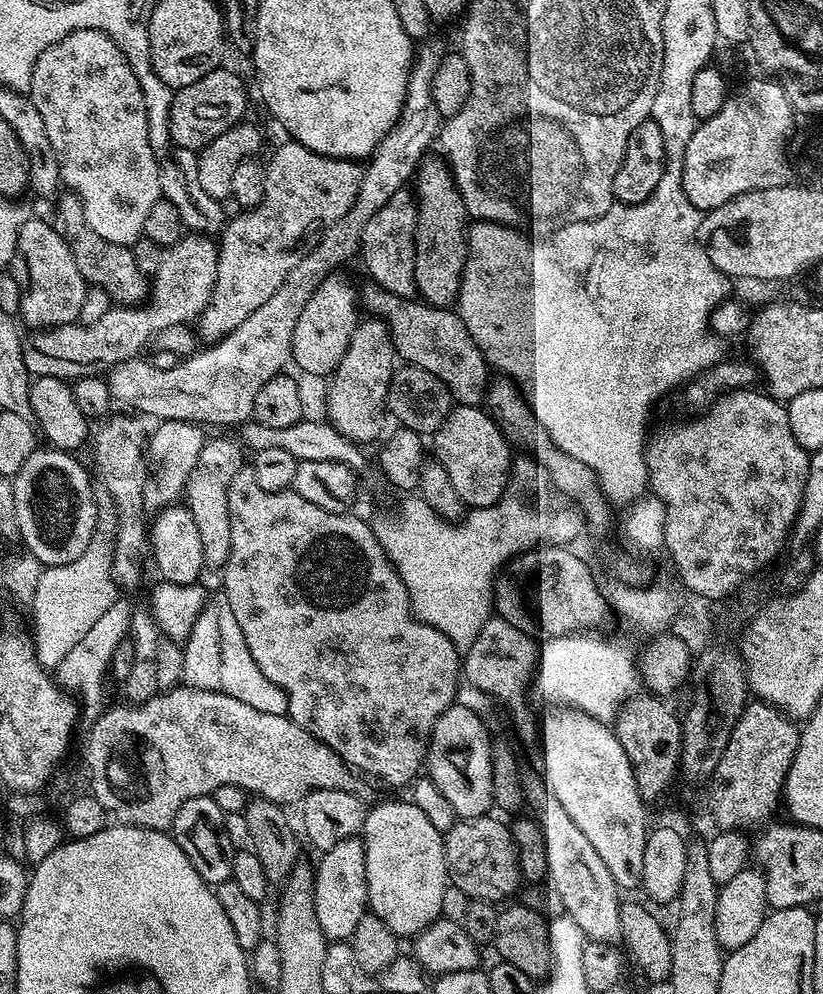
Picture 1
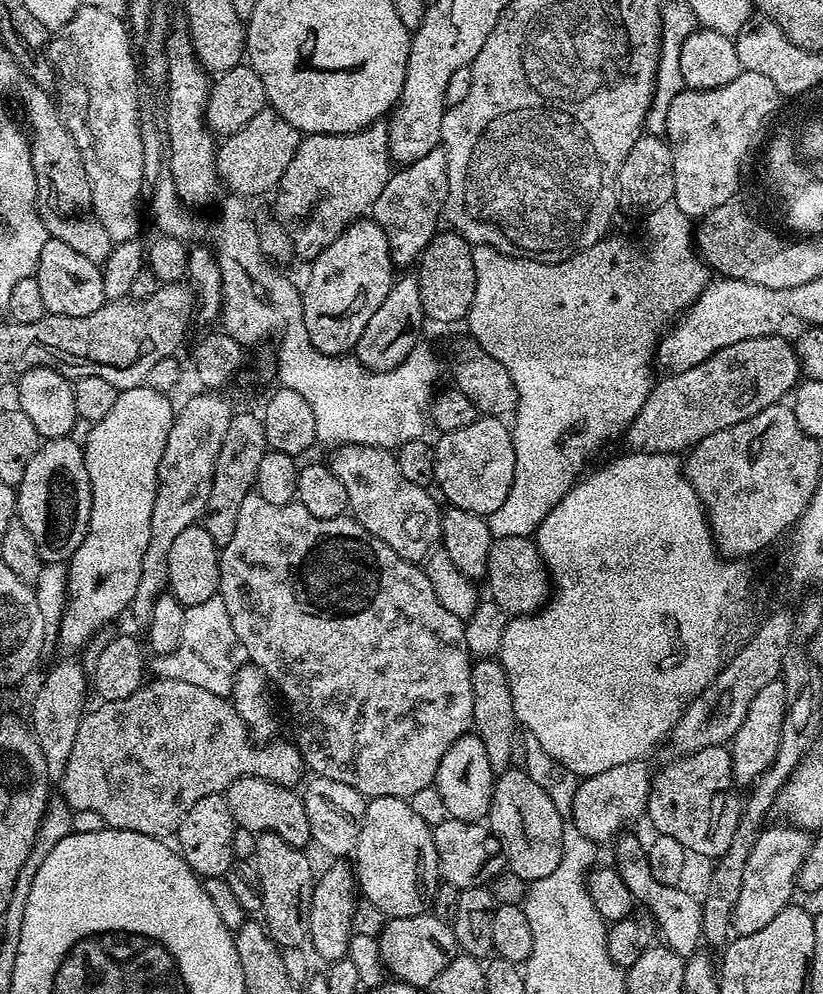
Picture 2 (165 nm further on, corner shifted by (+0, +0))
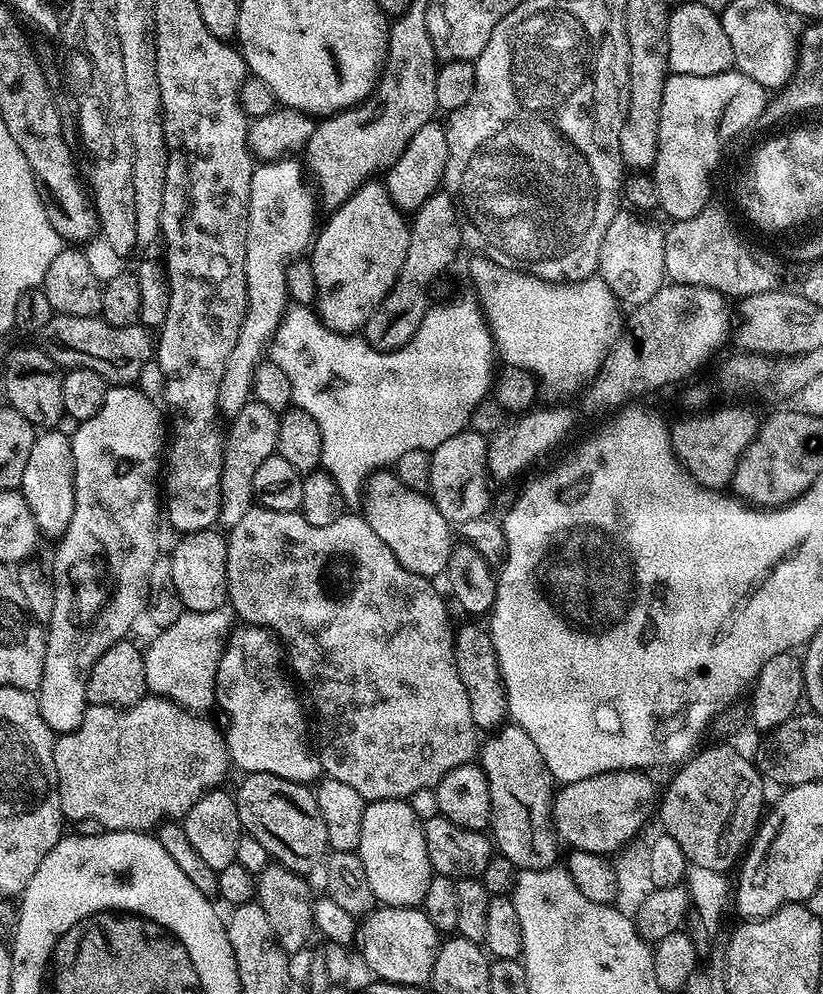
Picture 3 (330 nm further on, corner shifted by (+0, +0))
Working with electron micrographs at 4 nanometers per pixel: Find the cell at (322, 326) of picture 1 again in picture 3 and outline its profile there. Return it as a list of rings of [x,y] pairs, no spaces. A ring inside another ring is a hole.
[[[367,182],[360,185],[360,188],[354,190],[352,194],[339,208],[331,213],[332,216],[328,221],[323,221],[322,227],[317,231],[310,249],[310,263],[314,272],[314,282],[317,283],[317,296],[314,303],[315,309],[318,311],[319,318],[330,330],[335,332],[346,332],[349,334],[356,334],[363,329],[364,323],[370,318],[370,314],[374,314],[374,310],[378,310],[378,306],[386,298],[386,294],[394,286],[394,282],[398,278],[398,274],[402,270],[402,262],[406,262],[406,250],[410,250],[410,238],[412,237],[412,230],[409,221],[406,219],[405,213],[397,208],[390,194],[388,193],[387,183]]]

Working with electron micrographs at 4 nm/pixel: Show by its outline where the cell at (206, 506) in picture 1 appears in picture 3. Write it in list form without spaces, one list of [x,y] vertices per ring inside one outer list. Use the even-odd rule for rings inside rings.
[[[253,398],[246,406],[242,406],[242,410],[238,410],[231,420],[232,425],[229,423],[226,428],[219,519],[219,523],[225,524],[223,527],[228,530],[238,526],[240,519],[245,514],[250,514],[254,507],[254,474],[258,466],[262,466],[262,462],[266,462],[266,458],[270,458],[276,452],[280,416],[259,398]]]

